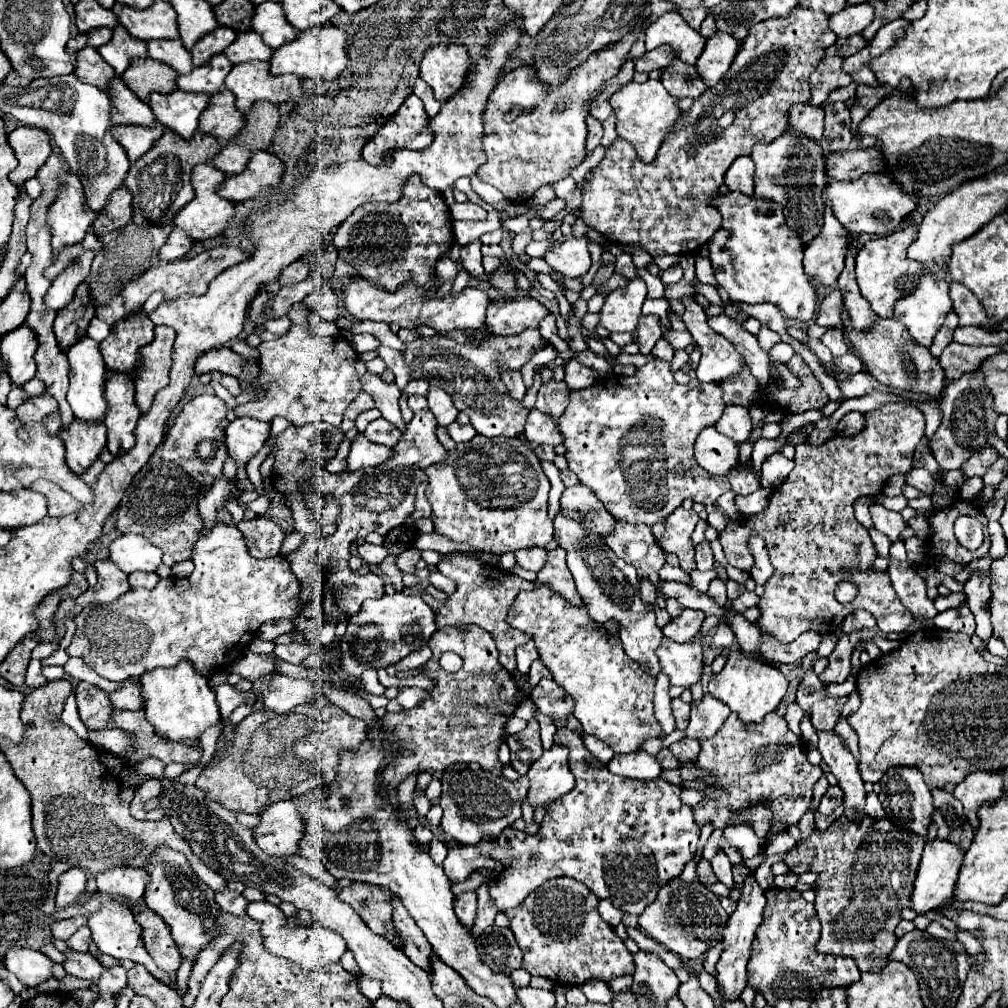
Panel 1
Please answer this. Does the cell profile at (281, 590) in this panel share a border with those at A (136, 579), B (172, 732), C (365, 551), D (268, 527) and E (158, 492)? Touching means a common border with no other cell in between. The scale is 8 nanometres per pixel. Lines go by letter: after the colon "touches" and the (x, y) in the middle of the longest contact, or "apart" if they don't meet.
A: touches (145, 587)
B: touches (174, 666)
C: apart
D: touches (247, 547)
E: touches (193, 547)

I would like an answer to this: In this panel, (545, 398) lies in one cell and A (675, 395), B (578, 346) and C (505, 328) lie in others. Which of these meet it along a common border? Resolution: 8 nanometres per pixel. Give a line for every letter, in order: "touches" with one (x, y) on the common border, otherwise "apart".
A: touches (565, 407)
B: apart
C: apart

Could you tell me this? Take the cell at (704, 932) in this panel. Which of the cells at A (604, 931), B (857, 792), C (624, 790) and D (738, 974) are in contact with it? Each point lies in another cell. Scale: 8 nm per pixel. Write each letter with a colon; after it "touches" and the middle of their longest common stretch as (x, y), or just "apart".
A: apart
B: apart
C: touches (656, 894)
D: touches (724, 927)

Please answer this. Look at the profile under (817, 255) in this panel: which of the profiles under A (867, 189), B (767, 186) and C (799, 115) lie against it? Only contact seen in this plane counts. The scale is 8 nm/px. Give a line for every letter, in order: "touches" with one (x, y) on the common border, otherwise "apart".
A: touches (837, 219)
B: touches (821, 227)
C: apart

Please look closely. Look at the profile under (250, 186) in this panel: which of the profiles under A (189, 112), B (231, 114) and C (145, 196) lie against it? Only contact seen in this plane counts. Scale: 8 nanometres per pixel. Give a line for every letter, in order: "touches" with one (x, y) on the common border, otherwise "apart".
A: apart
B: apart
C: apart

